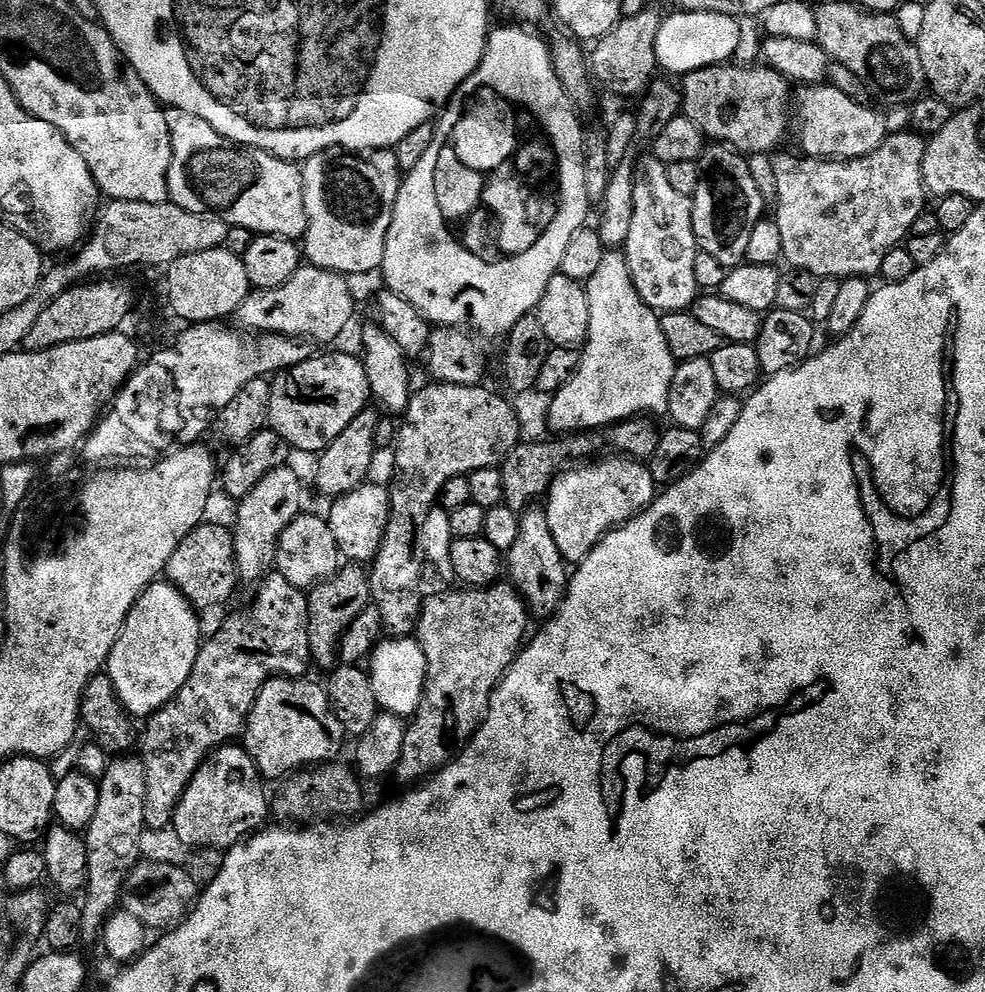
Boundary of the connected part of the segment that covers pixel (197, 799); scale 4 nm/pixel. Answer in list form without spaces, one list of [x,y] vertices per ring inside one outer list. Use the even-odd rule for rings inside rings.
[[[239,743],[215,748],[198,766],[172,815],[170,828],[187,848],[227,850],[256,835],[269,823],[270,796],[264,793],[265,777],[260,775],[250,754]]]

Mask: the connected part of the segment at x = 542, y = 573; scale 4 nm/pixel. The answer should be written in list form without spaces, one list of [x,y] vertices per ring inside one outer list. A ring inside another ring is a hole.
[[[533,506],[520,513],[518,542],[506,553],[506,576],[528,606],[529,613],[540,622],[547,622],[559,610],[568,593],[570,568],[554,543],[548,513],[543,507]]]

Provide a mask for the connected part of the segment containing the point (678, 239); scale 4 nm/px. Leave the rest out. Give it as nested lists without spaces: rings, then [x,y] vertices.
[[[648,158],[636,178],[634,222],[630,222],[630,238],[622,249],[642,302],[657,314],[689,311],[698,295],[694,282],[697,251],[691,199],[674,191],[667,164]]]

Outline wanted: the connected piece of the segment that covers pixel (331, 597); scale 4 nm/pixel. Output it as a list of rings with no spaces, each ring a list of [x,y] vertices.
[[[344,566],[324,584],[307,593],[308,629],[310,630],[310,650],[315,667],[331,670],[337,667],[340,640],[346,630],[372,604],[372,591],[368,585],[368,572],[360,566]]]

